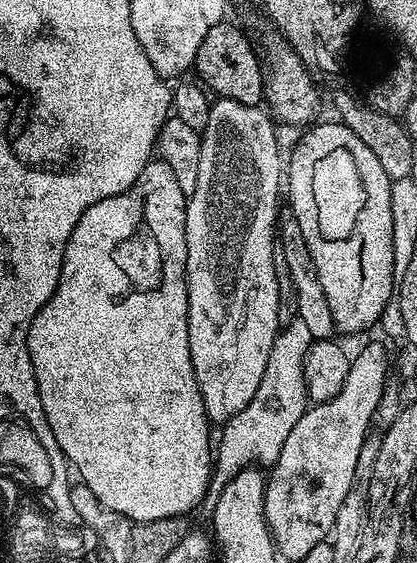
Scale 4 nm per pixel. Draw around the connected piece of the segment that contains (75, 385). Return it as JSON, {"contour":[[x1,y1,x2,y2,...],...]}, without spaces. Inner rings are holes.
{"contour":[[152,160,148,162,147,167,141,172,141,176,137,176,137,180,128,190,112,198,101,200,97,204,89,207,81,216,81,220,77,220,77,224,67,241,67,246,63,250,63,267,59,273,57,288,49,301,41,308,41,312,37,312,37,316,29,324,29,332,27,333,27,351,31,357,31,367,35,373,35,383,39,389,39,403,43,409,43,415,47,417,49,428,52,429,53,436,56,437,60,452,64,456,69,456,72,463,75,461,75,466,79,469,80,476,83,477,83,480,81,480,82,485,88,488,93,495,94,501,97,500,101,505,108,506,111,512,127,520,130,518,158,517,162,514,175,513,176,510,185,510,187,506,195,502,195,499,199,498,203,490,203,484,206,483,209,485,211,480,207,476,207,444,204,438,203,419,200,418,200,413,205,408,205,403,201,393,201,387,197,381,195,367,191,365,191,350,187,347,187,281,185,275,185,263,187,261,187,241,185,240,187,200,188,195,183,190,181,184,178,183,177,176,170,170,168,164,160,160]]}

